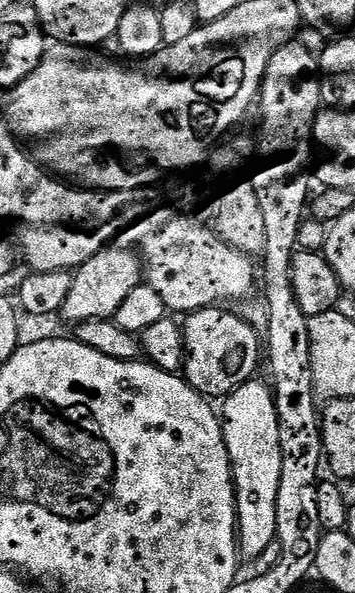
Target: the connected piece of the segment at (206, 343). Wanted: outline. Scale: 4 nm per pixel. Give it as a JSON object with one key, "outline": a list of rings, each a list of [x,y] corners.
{"outline":[[[223,307],[200,309],[188,314],[183,321],[183,336],[185,339],[185,364],[183,376],[190,387],[197,393],[202,393],[207,399],[224,399],[248,381],[258,376],[257,364],[263,361],[263,337],[241,318],[233,313],[227,313]]]}

